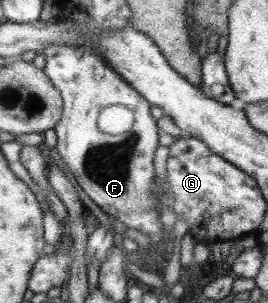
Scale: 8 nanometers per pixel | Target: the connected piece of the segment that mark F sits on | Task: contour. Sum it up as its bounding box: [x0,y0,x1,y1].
[43,45,165,246]

